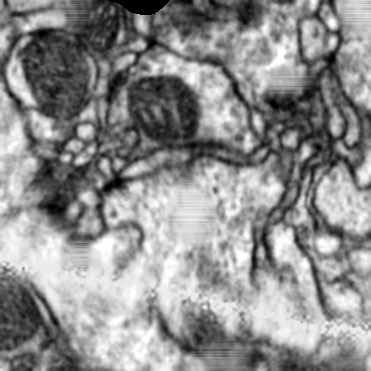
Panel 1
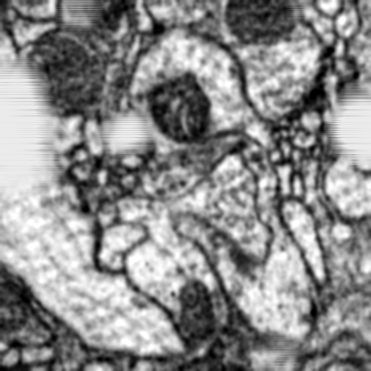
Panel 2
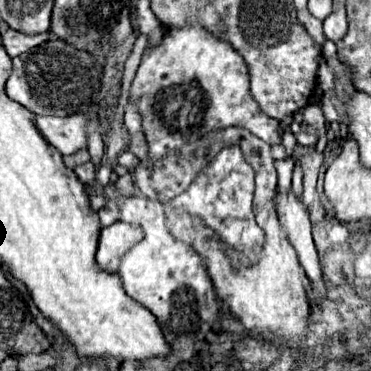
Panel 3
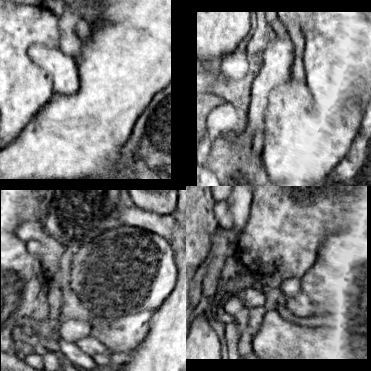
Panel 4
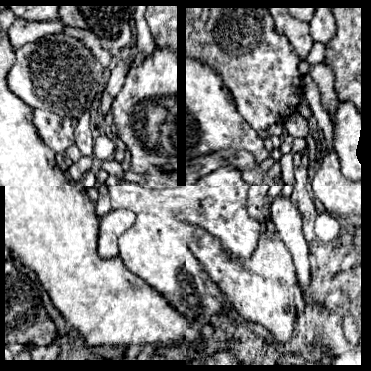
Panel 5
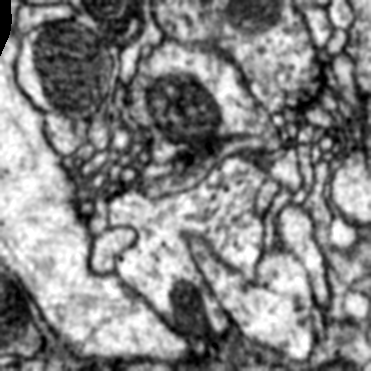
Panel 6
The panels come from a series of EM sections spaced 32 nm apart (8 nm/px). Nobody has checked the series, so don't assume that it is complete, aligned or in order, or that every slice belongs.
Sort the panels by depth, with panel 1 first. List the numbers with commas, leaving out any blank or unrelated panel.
1, 4, 6, 5, 2, 3

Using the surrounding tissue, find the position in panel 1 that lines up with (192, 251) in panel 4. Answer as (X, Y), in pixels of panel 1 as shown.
(361, 87)

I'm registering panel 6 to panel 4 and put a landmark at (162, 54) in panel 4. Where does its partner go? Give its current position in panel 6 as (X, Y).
(9, 228)

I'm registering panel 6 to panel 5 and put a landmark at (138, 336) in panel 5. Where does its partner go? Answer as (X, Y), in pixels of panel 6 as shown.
(135, 345)

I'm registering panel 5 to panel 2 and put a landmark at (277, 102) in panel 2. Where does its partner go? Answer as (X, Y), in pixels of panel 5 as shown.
(267, 113)

